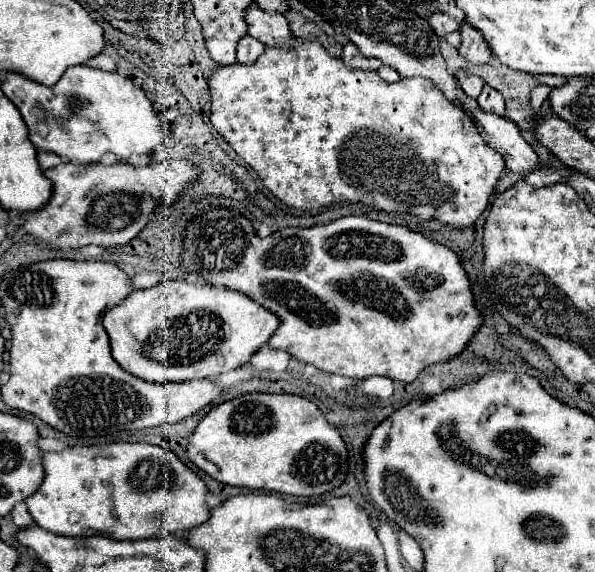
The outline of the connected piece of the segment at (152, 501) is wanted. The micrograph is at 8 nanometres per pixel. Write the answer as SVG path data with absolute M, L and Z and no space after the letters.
M113 442L105 446L73 446L61 452L45 452L43 470L43 484L25 500L25 504L35 524L53 534L141 540L159 536L163 532L181 534L209 518L205 482L195 472L191 472L171 450L161 446L129 442Z

